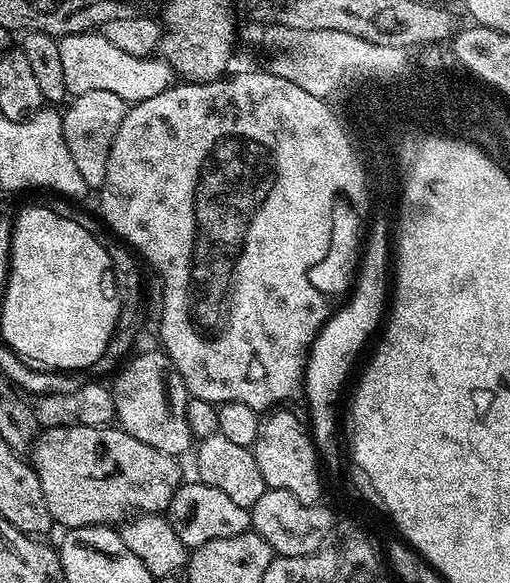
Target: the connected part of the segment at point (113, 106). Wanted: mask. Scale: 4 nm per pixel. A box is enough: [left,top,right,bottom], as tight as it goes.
[61,92,129,188]

